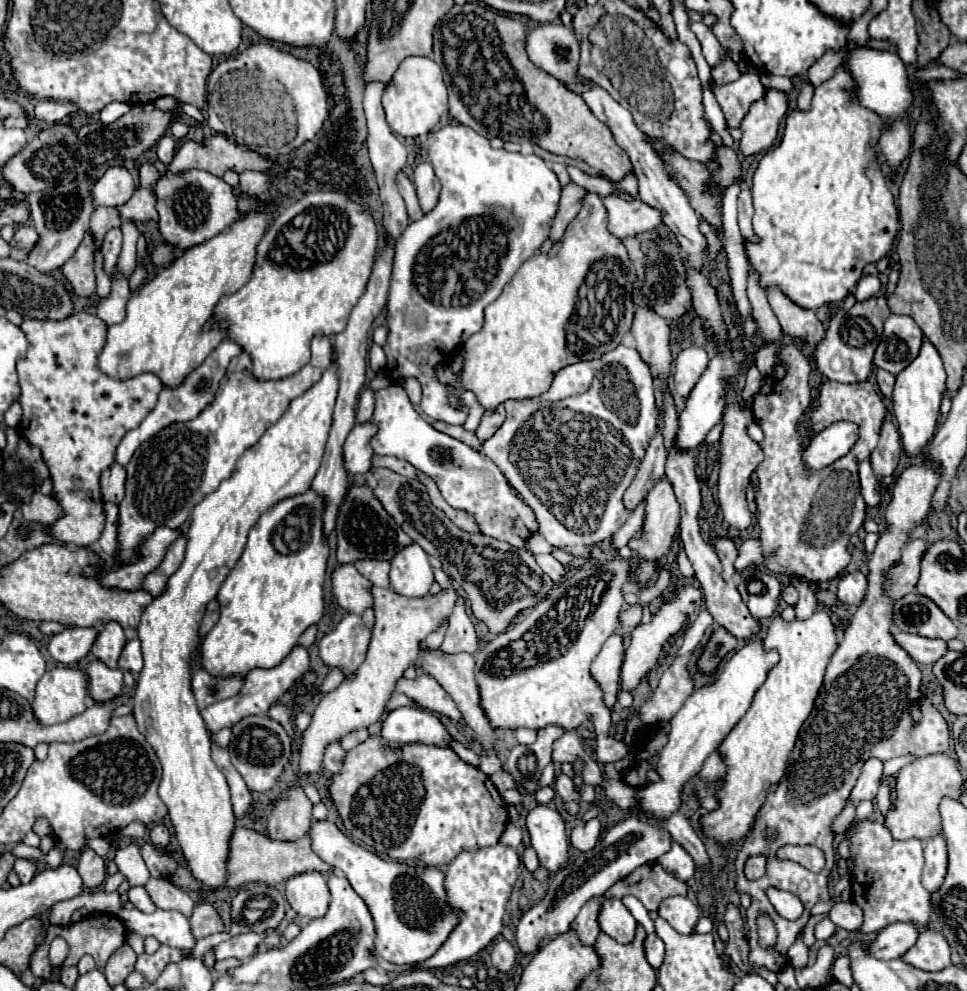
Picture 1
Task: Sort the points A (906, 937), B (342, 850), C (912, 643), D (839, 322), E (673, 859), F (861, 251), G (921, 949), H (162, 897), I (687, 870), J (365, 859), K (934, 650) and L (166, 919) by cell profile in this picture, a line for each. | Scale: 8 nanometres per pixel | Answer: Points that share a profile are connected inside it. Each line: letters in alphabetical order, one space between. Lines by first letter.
A
B J
C K
D
E I
F
G
H
L

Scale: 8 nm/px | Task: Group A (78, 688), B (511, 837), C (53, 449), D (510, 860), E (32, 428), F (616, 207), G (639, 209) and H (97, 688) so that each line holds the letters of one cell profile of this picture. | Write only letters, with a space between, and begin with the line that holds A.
A
B
C E
D
F G
H

